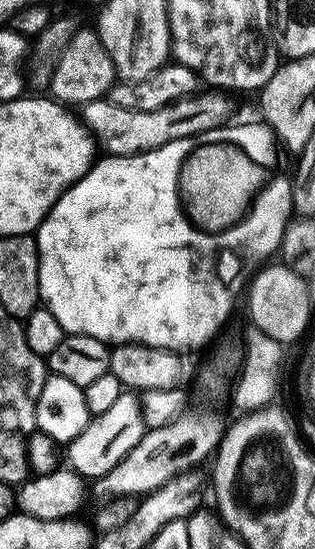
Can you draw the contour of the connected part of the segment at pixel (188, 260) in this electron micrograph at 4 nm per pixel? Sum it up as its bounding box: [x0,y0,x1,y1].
[36,139,257,353]

